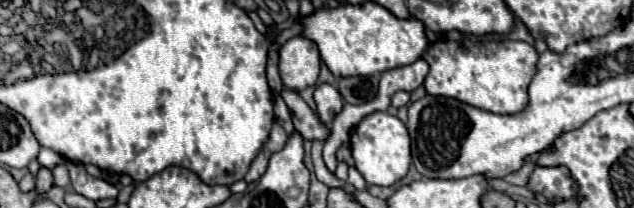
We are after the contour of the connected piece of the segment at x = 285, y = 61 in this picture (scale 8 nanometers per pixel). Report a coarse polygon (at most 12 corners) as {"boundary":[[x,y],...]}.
{"boundary":[[304,36],[280,48],[282,84],[294,92],[314,86],[320,52]]}

